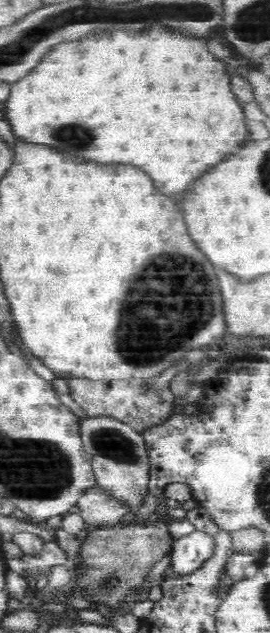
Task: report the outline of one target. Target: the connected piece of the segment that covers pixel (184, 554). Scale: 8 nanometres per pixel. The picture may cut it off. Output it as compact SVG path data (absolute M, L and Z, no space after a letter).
M196 529L174 541L170 568L179 573L189 573L199 569L216 550L216 541L207 532Z

